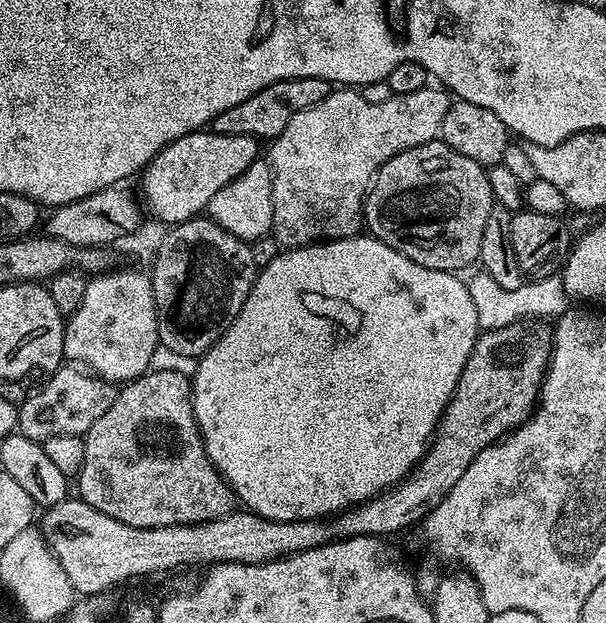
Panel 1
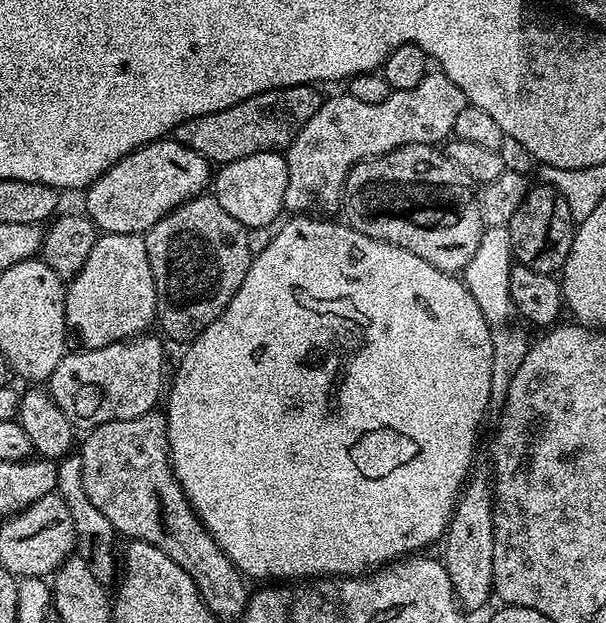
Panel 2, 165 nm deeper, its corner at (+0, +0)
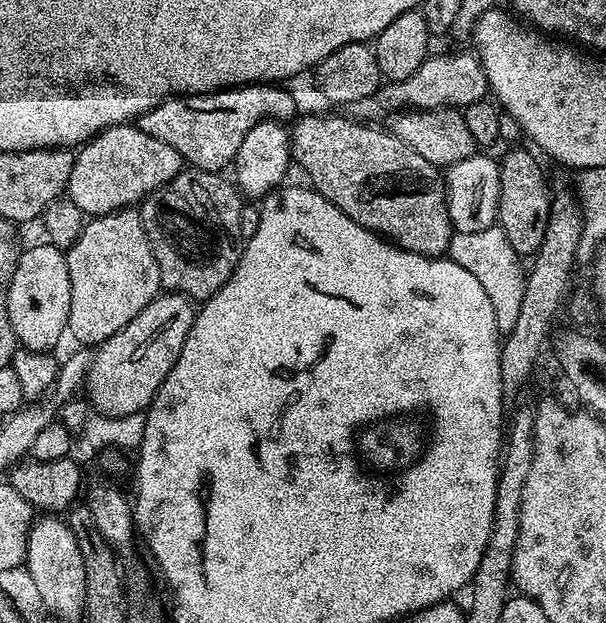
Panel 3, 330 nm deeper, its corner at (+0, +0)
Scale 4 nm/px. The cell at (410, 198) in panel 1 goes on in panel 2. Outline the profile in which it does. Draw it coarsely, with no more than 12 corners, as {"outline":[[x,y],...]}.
{"outline":[[447,151],[358,161],[349,228],[453,274],[486,229]]}

